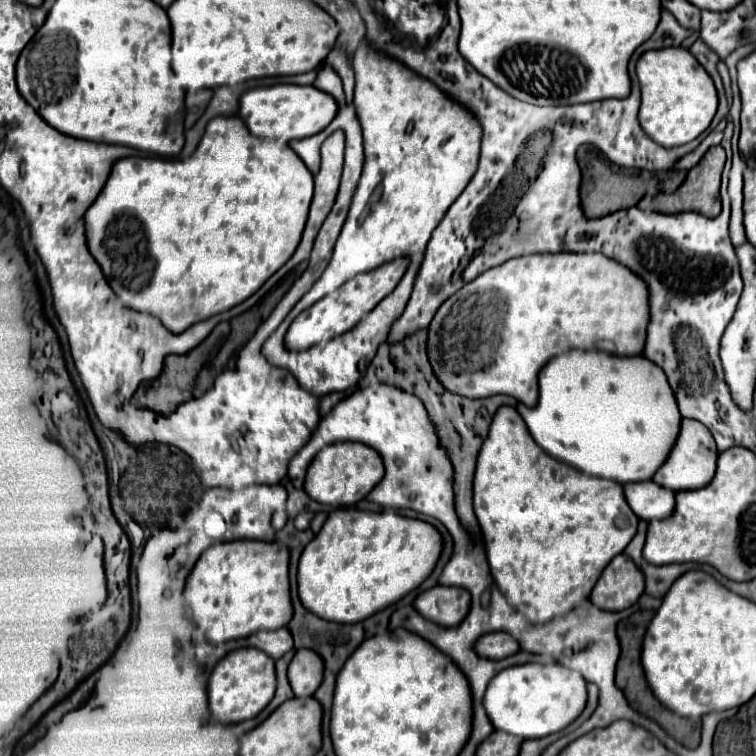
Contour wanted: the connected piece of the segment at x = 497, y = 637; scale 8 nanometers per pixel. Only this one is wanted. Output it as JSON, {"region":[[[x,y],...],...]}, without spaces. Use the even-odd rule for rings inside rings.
{"region":[[[506,632],[504,634],[484,634],[476,640],[474,644],[474,652],[482,658],[488,658],[488,660],[500,660],[500,658],[506,658],[510,654],[516,654],[520,648],[516,644],[516,640],[512,640],[512,636],[508,636]]]}

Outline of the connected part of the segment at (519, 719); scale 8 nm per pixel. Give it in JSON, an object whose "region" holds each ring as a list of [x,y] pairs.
{"region":[[[522,664],[498,672],[490,680],[482,704],[494,730],[528,740],[566,728],[584,710],[586,696],[586,680],[580,674],[560,668],[560,664]]]}

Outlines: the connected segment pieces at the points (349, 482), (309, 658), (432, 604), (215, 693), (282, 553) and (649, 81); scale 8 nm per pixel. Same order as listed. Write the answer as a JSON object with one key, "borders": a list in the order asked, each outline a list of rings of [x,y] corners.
{"borders":[[[[334,444],[322,448],[312,460],[306,472],[304,492],[312,500],[328,504],[332,508],[354,506],[364,500],[366,494],[380,482],[380,476],[384,476],[384,470],[380,464],[380,456],[376,456],[372,448],[364,448],[364,444]]],[[[298,650],[288,666],[288,680],[296,698],[308,698],[322,682],[324,664],[312,650]]],[[[434,586],[430,590],[424,590],[412,606],[426,620],[450,628],[460,624],[460,620],[464,620],[464,616],[468,614],[470,596],[464,588]]],[[[256,648],[234,650],[216,664],[208,680],[208,708],[210,714],[220,724],[244,722],[264,710],[264,706],[272,700],[274,690],[276,690],[274,660],[268,660],[264,652],[256,652]]],[[[234,540],[210,546],[196,562],[184,586],[186,610],[214,646],[246,638],[260,628],[282,628],[292,618],[288,548],[280,542]]],[[[660,48],[648,50],[636,64],[636,74],[642,88],[640,126],[648,138],[664,148],[676,148],[698,138],[712,122],[718,96],[712,78],[700,66],[700,62],[684,48]]]]}

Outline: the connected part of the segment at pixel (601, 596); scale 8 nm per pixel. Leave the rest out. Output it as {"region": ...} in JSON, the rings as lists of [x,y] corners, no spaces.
{"region":[[[618,554],[602,572],[596,582],[590,602],[600,610],[618,612],[636,604],[640,594],[644,592],[644,576],[640,570],[628,560],[628,556]]]}

